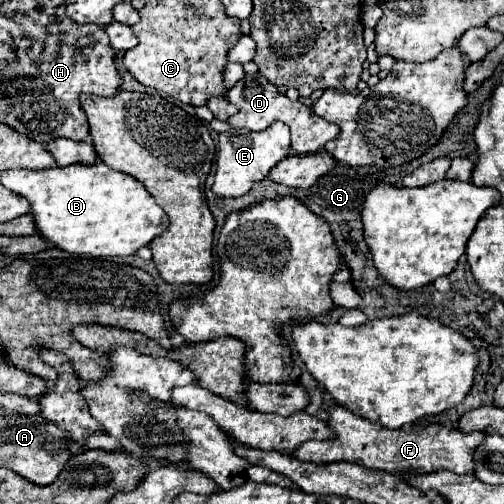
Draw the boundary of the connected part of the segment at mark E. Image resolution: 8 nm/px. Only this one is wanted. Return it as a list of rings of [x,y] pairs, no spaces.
[[[273,122],[261,132],[251,130],[229,130],[221,132],[217,138],[217,172],[213,182],[213,192],[217,196],[237,198],[253,188],[255,182],[263,180],[267,172],[289,154],[289,128],[283,122]]]

